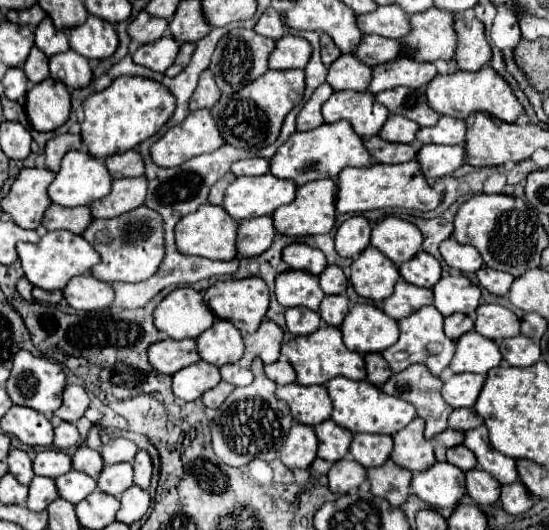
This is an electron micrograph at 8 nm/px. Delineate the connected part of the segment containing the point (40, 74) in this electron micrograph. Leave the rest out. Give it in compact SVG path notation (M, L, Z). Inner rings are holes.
M33 48L23 70L25 70L31 84L43 82L45 78L49 78L49 58L39 48Z

